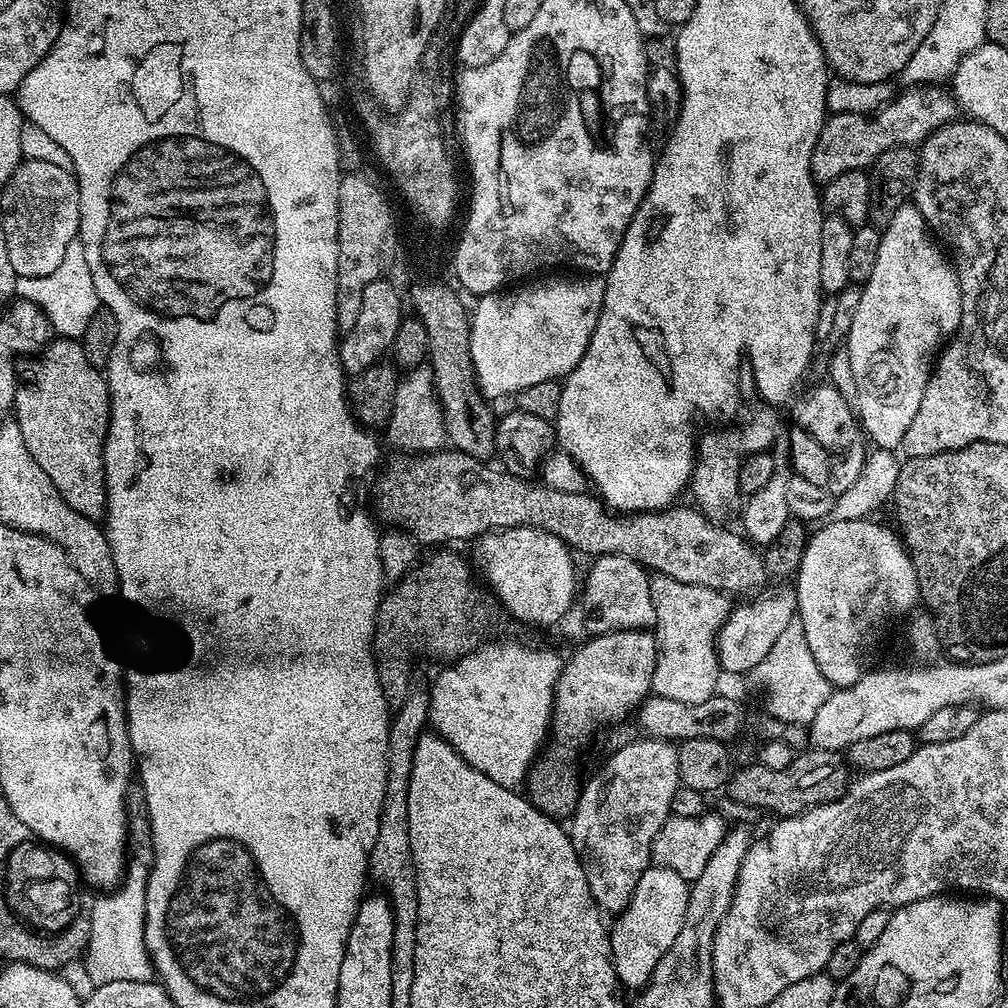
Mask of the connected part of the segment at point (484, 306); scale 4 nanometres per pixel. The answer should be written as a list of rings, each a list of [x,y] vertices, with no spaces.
[[[592,274],[587,278],[580,279],[584,280],[540,280],[537,284],[525,283],[523,286],[520,286],[525,286],[525,288],[520,288],[517,292],[508,292],[512,290],[487,292],[485,296],[481,296],[475,301],[476,312],[474,308],[470,316],[470,354],[472,355],[472,364],[476,368],[478,387],[484,393],[485,397],[508,396],[511,392],[512,395],[518,394],[526,386],[534,386],[538,382],[546,382],[547,380],[559,381],[561,378],[567,376],[568,373],[572,372],[578,366],[578,362],[582,362],[582,354],[586,354],[588,343],[598,326],[598,318],[602,314],[606,280],[600,274]]]

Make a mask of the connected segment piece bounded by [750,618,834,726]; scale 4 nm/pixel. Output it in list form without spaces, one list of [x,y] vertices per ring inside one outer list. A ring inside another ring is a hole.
[[[798,618],[786,625],[786,630],[779,636],[778,642],[774,642],[770,654],[766,654],[766,658],[762,658],[762,662],[752,669],[750,679],[758,687],[764,688],[764,700],[768,703],[767,715],[784,724],[811,725],[822,702],[826,702],[826,698],[830,698],[834,691],[826,674],[818,670],[818,662],[814,662],[810,646],[806,646],[806,634]]]

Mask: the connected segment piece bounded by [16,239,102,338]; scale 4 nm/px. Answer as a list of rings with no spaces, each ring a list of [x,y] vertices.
[[[79,239],[72,240],[70,246],[66,246],[66,255],[51,274],[19,277],[16,296],[37,304],[52,324],[53,333],[60,338],[79,338],[86,330],[90,318],[94,318],[102,306],[94,278],[90,278],[90,265],[86,262],[86,254]]]

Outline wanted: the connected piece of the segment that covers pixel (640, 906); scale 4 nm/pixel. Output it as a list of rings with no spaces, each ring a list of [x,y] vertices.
[[[650,866],[638,878],[634,894],[623,912],[615,917],[616,925],[611,925],[612,961],[616,976],[625,989],[639,990],[645,988],[658,966],[662,954],[674,946],[678,930],[686,918],[689,881],[683,880],[674,870]]]

